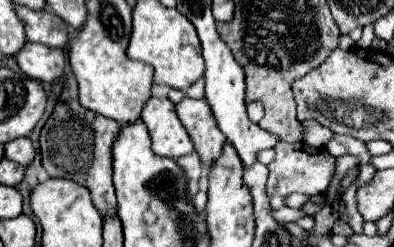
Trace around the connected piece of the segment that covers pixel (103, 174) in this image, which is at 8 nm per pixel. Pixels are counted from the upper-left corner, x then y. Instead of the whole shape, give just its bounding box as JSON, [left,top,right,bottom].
[40,74,120,218]

